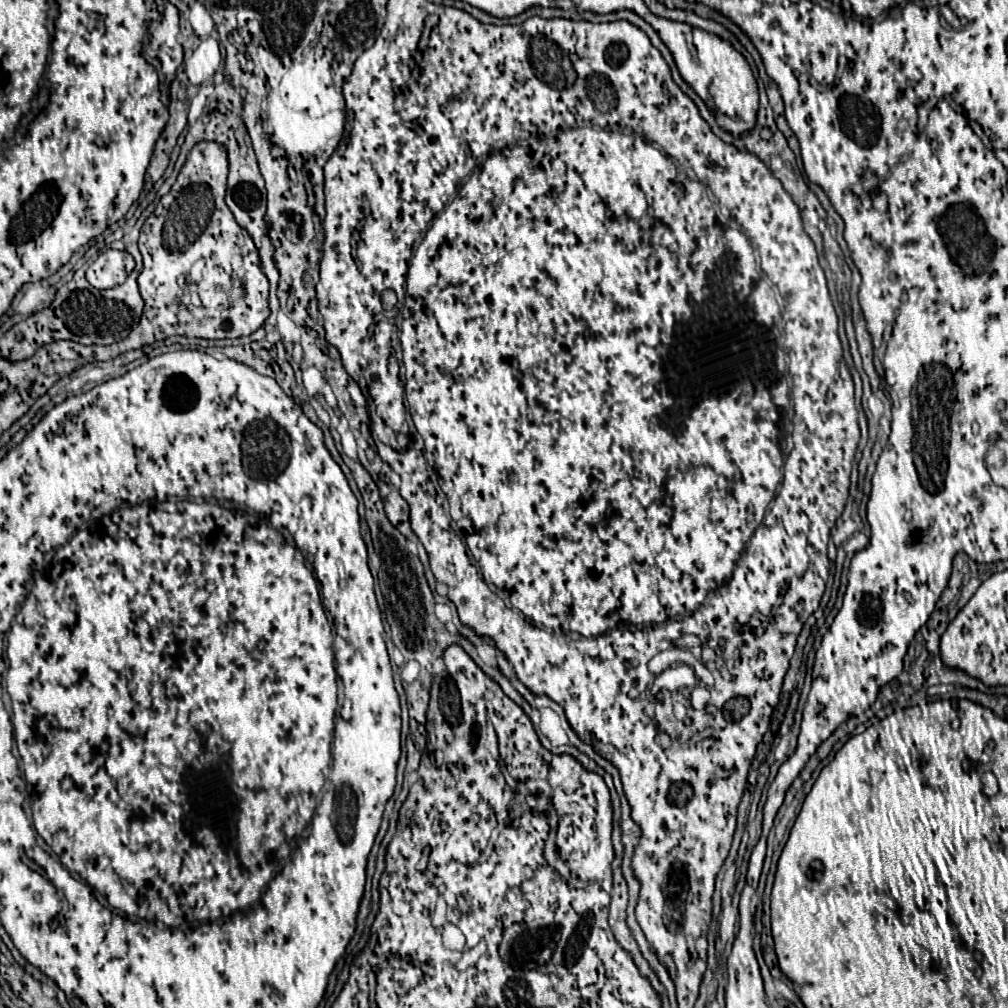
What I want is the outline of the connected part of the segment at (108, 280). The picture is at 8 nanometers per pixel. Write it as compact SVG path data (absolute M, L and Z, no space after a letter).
M104 251L92 263L92 271L86 271L86 279L96 289L110 289L126 279L126 273L134 269L134 259L126 251Z

